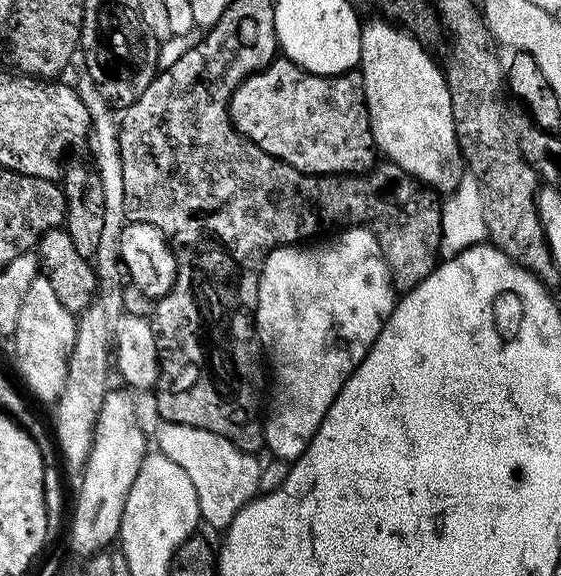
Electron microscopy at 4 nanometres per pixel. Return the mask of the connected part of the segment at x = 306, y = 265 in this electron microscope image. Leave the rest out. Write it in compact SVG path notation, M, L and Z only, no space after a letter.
M348 226L337 231L333 240L324 240L321 244L317 242L301 242L298 244L286 244L282 248L275 248L270 253L263 270L260 271L259 298L256 303L256 330L260 338L261 345L266 349L267 359L270 361L270 380L276 385L270 388L270 407L266 412L266 419L263 421L264 448L272 451L271 455L278 460L294 461L308 448L308 444L314 438L318 426L326 418L326 410L334 402L334 398L342 390L344 383L352 377L356 367L363 362L366 354L374 346L378 334L384 328L384 324L390 318L393 308L398 299L397 289L392 283L392 273L388 262L384 258L384 251L380 248L380 241L376 238L376 233L368 226Z

